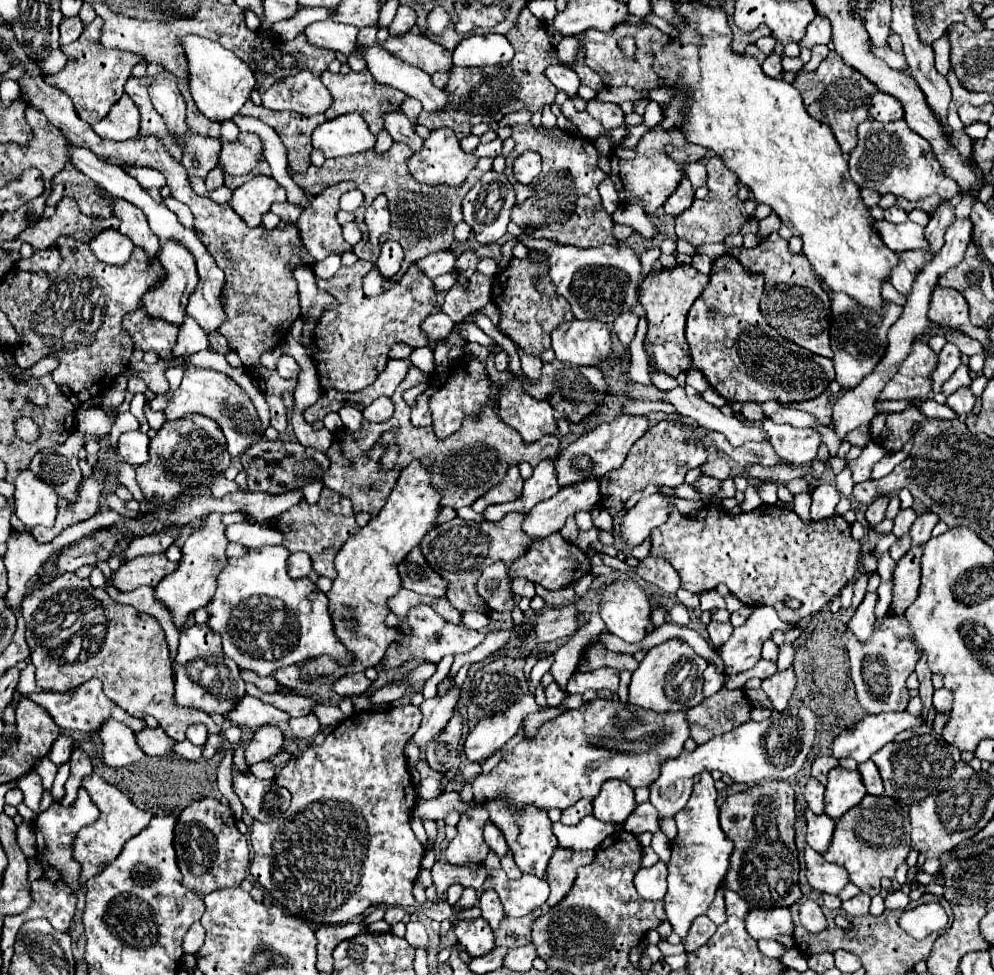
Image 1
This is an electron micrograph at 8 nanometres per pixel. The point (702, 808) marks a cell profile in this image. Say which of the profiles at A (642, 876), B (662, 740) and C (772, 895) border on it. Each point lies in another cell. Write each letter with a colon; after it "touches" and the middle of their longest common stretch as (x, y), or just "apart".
A: touches (666, 880)
B: apart
C: touches (731, 842)

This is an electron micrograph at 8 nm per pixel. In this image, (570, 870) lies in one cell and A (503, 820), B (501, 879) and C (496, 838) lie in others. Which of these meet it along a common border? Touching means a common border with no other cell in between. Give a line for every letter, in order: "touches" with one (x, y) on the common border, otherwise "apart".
A: touches (550, 860)
B: touches (548, 887)
C: apart

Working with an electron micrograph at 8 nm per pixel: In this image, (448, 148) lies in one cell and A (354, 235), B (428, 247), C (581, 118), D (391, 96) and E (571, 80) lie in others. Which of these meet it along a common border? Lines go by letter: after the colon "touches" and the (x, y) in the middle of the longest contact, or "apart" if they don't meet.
A: apart
B: touches (438, 184)
C: apart
D: apart
E: apart

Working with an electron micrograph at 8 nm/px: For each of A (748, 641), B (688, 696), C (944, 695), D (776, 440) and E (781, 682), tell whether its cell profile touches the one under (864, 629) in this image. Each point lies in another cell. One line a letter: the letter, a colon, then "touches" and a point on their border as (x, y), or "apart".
A: apart
B: apart
C: apart
D: apart
E: apart

